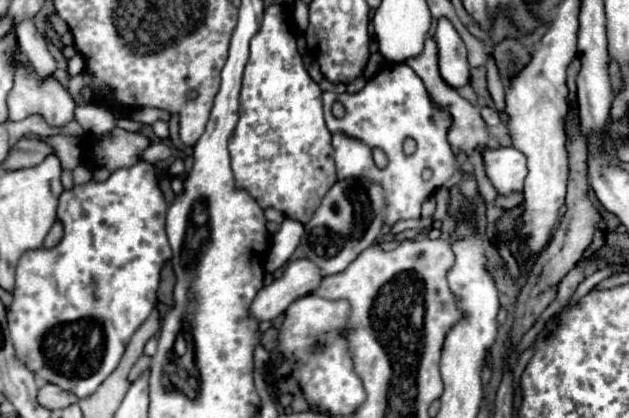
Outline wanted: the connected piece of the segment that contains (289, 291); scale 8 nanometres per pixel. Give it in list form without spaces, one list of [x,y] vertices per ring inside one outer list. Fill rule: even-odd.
[[[301,258],[291,262],[279,280],[259,290],[249,308],[251,316],[259,322],[275,320],[279,314],[287,310],[291,302],[311,294],[319,286],[321,278],[323,276],[319,274],[319,268],[311,260]]]

